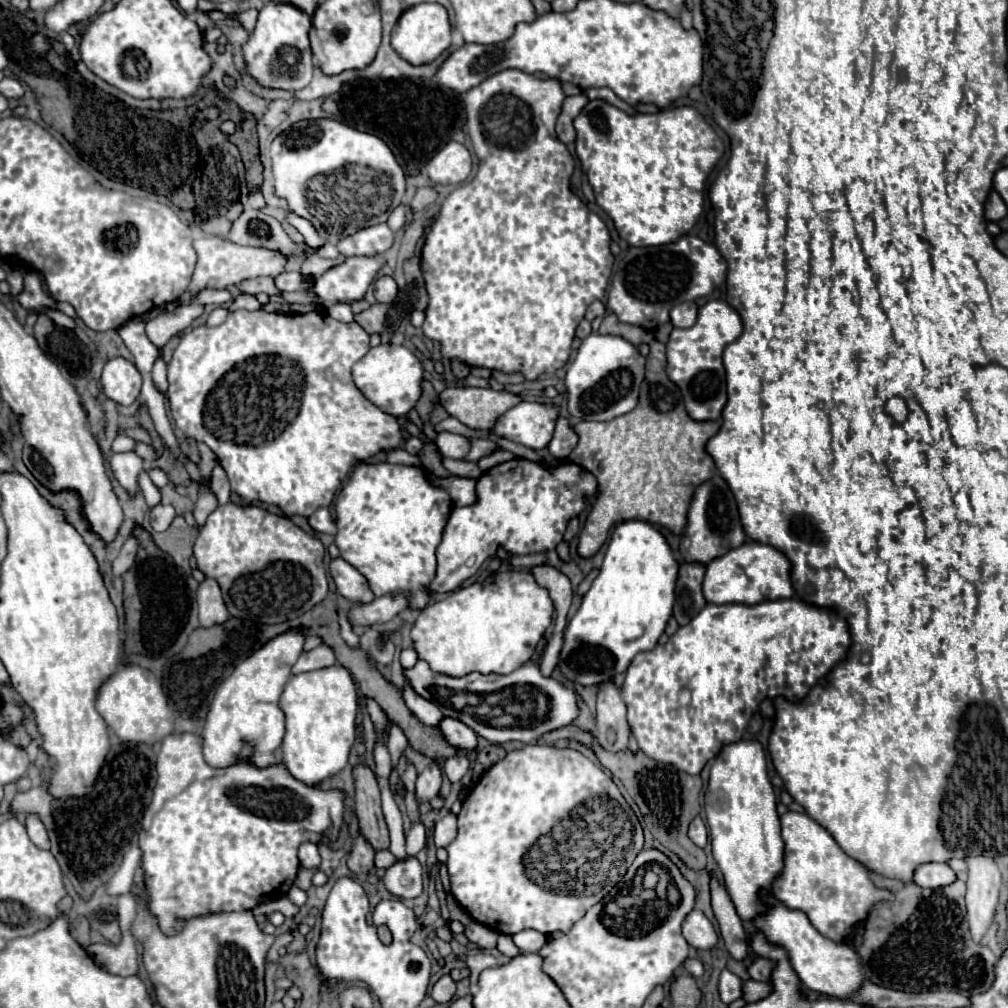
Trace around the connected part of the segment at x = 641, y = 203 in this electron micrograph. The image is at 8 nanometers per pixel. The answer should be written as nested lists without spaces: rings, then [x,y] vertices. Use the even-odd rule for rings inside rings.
[[[591,100],[575,118],[575,130],[577,156],[589,176],[595,200],[609,214],[625,242],[631,246],[663,246],[679,240],[695,226],[703,210],[705,180],[723,154],[721,138],[695,108],[681,106],[667,108],[657,114],[629,116],[611,104]]]

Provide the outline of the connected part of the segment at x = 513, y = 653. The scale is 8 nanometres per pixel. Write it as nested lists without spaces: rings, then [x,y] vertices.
[[[507,570],[491,580],[475,582],[449,592],[443,600],[419,612],[411,640],[417,656],[439,674],[463,678],[471,672],[509,674],[531,660],[537,640],[547,632],[553,618],[549,592],[529,572]]]

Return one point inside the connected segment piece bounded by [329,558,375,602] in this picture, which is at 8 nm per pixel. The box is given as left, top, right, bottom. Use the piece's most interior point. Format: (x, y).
(350, 584)

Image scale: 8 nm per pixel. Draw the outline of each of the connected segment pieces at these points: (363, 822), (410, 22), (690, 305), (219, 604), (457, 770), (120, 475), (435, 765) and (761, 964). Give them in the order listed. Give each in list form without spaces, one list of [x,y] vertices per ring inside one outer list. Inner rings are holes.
[[[357,764],[353,768],[355,778],[355,808],[361,834],[375,850],[389,848],[389,832],[381,814],[381,798],[377,778],[371,768]]]
[[[417,4],[409,8],[409,12],[405,12],[397,22],[397,28],[393,28],[391,46],[411,66],[423,66],[433,62],[451,46],[451,24],[447,10],[441,4]]]
[[[681,302],[671,310],[671,322],[677,328],[689,328],[697,320],[697,302]]]
[[[205,578],[199,582],[197,588],[197,602],[199,602],[199,624],[209,626],[209,624],[219,624],[221,620],[229,618],[229,612],[221,600],[221,590],[219,584],[213,578]]]
[[[451,756],[451,758],[445,758],[443,770],[445,770],[445,774],[447,774],[447,778],[451,782],[461,782],[461,778],[469,770],[469,760],[467,760],[467,756]]]
[[[135,452],[113,454],[113,456],[111,456],[111,470],[113,470],[115,478],[119,480],[119,484],[121,484],[131,496],[133,496],[135,492],[139,492],[137,476],[139,476],[139,472],[143,472],[143,460],[141,460]]]
[[[433,760],[419,776],[417,776],[417,802],[427,802],[439,794],[441,788],[441,766],[439,760]]]
[[[757,958],[753,960],[751,968],[749,968],[749,974],[753,980],[761,980],[761,982],[769,982],[771,980],[771,972],[775,970],[775,962],[773,960],[767,960],[767,958]]]

